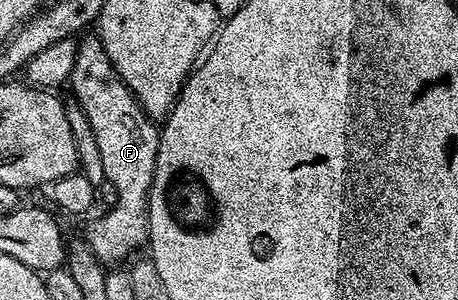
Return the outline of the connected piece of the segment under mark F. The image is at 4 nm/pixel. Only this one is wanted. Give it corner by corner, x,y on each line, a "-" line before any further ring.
82,40
78,44
75,67
67,85
73,88
72,100
81,105
91,123
99,152
105,159
105,180
115,183
115,191
119,194
119,203
90,227
87,240
101,262
121,263
124,257
131,256
149,240
149,192
155,171
159,129
153,118
141,110
121,76
113,70
100,40

